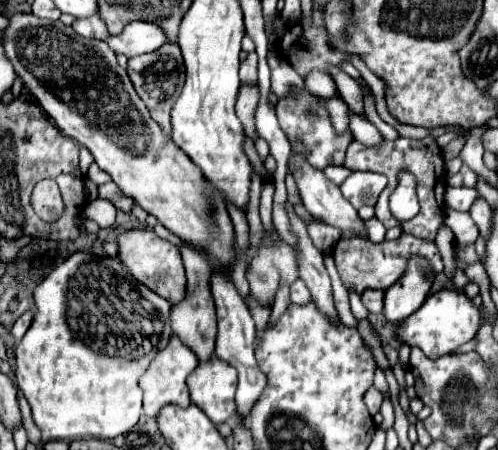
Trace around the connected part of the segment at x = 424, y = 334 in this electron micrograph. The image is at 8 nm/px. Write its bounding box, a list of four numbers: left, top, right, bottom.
[396,289,480,359]

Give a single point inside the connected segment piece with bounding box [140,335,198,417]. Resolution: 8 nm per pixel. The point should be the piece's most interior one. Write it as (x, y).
(164, 383)

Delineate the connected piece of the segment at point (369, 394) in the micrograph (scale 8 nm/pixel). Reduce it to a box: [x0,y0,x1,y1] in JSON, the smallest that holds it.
[364,387,382,415]

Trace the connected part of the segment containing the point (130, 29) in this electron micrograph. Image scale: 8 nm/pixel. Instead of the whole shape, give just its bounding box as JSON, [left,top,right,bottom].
[108,21,168,57]

